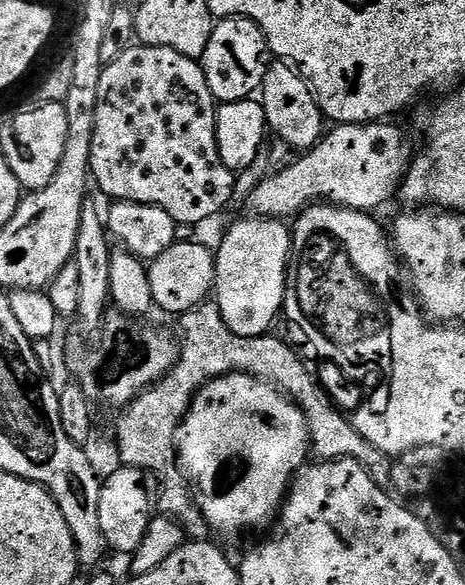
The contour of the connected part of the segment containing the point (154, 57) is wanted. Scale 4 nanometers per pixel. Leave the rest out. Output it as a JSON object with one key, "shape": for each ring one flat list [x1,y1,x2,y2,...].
{"shape":[[137,43,125,50,113,62,106,64,103,75,99,79,99,107,95,111,95,135,91,139,91,163,89,164,89,171,96,188,98,185,107,196,113,197,114,202,134,201,140,205,159,207,167,211,167,215,171,215,171,219,178,223,211,220,215,213,230,203,235,193,235,180,237,180,236,174,226,167,217,150,217,107,218,102,214,101,201,66,194,58,185,57,179,51,158,45]]}

